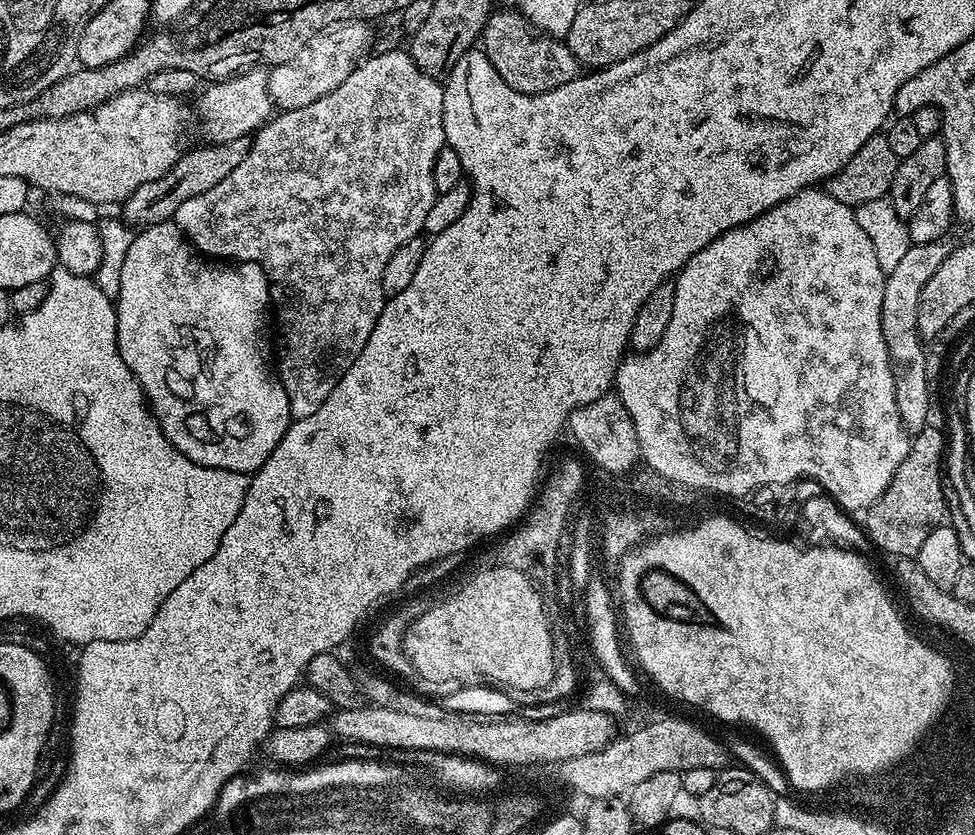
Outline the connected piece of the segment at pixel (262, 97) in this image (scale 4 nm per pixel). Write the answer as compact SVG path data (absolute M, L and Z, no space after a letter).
M245 70L231 76L229 80L209 83L199 96L200 128L204 131L204 136L208 139L205 141L209 145L225 144L243 136L251 137L268 123L274 112L272 96L268 92L268 78L260 70Z

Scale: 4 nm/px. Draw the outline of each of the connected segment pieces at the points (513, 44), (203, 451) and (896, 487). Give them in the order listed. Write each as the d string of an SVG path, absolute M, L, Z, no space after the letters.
M516 10L493 11L482 33L482 51L490 66L498 70L502 82L527 96L543 97L550 90L558 90L558 86L566 86L566 82L574 82L574 78L582 74L582 65L563 39L530 30L527 18Z
M167 220L167 221L166 221L166 222L162 222L162 223L161 223L161 224L149 224L149 225L147 225L147 226L144 226L144 227L141 227L141 228L140 228L140 229L139 229L139 231L137 231L137 232L136 232L136 233L135 233L135 236L134 236L134 238L133 238L133 241L132 241L132 243L131 243L131 245L130 245L130 250L129 250L129 251L127 251L127 255L126 255L126 262L124 262L124 263L123 263L123 265L122 265L122 278L121 278L121 290L120 290L120 295L119 295L119 296L117 296L117 297L116 297L116 298L115 298L115 300L114 300L114 303L115 303L115 306L116 306L116 337L117 337L117 338L118 338L118 350L119 350L119 351L120 351L120 353L121 353L121 354L122 354L122 362L126 362L126 366L127 366L127 367L128 367L128 369L130 369L130 370L131 370L131 372L132 372L132 373L133 373L133 374L134 374L134 378L135 378L135 379L136 379L136 380L137 380L137 382L139 382L139 384L140 384L140 390L141 390L141 393L142 393L142 396L143 396L143 399L144 399L144 400L145 400L145 401L146 401L146 403L147 403L147 405L148 405L148 407L149 407L149 408L151 408L151 410L152 410L152 415L153 415L153 416L155 416L155 418L156 418L156 421L157 421L157 422L158 422L158 423L159 423L159 424L160 424L160 429L162 429L162 431L164 431L164 437L166 437L166 439L168 439L168 441L170 441L170 443L172 443L172 444L173 444L173 445L174 445L174 446L175 446L175 447L176 447L176 448L177 448L177 449L178 449L178 451L180 451L180 452L181 452L181 453L182 453L182 454L186 454L186 458L190 458L190 459L191 459L191 460L193 460L193 461L194 461L194 462L198 462L198 463L199 463L199 464L201 464L201 465L202 465L202 466L206 466L206 467L207 467L207 468L221 468L221 469L222 469L222 470L230 470L230 471L231 471L231 472L242 472L242 473L245 473L245 474L251 474L251 473L253 473L253 472L256 472L256 471L257 471L257 470L259 470L259 468L261 468L261 467L262 467L262 465L263 465L263 464L264 464L264 463L265 463L265 462L266 462L266 458L270 458L270 454L274 454L274 446L278 446L278 442L282 442L282 438L283 438L283 437L284 437L284 435L285 435L285 434L286 434L286 430L287 430L287 429L288 429L288 427L290 427L290 426L291 426L291 425L292 425L292 422L293 422L293 418L292 418L292 411L291 411L291 410L290 410L290 398L286 398L286 390L285 390L285 389L284 389L284 384L283 384L283 382L282 382L282 381L280 381L280 373L279 373L279 371L278 371L278 364L277 364L277 361L276 361L276 360L275 360L275 359L274 359L274 352L273 352L273 356L272 356L272 336L273 336L273 340L274 340L274 320L273 320L273 317L272 317L272 316L271 316L271 315L270 315L270 285L269 285L269 283L268 283L268 276L267 276L267 274L265 274L265 272L264 272L264 271L263 271L263 270L262 270L262 266L258 266L258 265L257 265L257 264L255 264L255 263L254 263L254 262L225 262L225 261L223 261L223 260L221 260L221 259L219 259L219 258L209 258L209 257L207 257L207 256L205 256L205 255L203 255L203 254L201 254L201 253L199 253L199 252L197 252L197 251L196 251L196 249L195 249L195 248L193 248L193 247L192 247L192 245L191 245L191 244L189 244L189 243L188 243L188 241L187 241L187 239L186 239L186 237L185 237L185 235L184 235L184 232L183 232L183 230L181 230L181 228L180 228L180 227L179 227L179 226L178 226L178 225L177 225L177 224L176 224L176 223L174 223L174 222L173 222L173 221L172 221L172 220Z
M929 426L911 437L906 458L902 458L902 466L898 466L894 478L890 478L890 486L886 486L884 493L866 510L866 516L876 520L875 543L880 543L892 558L916 557L922 542L926 542L926 534L945 523L946 476L942 469L945 467L946 432L940 428Z

